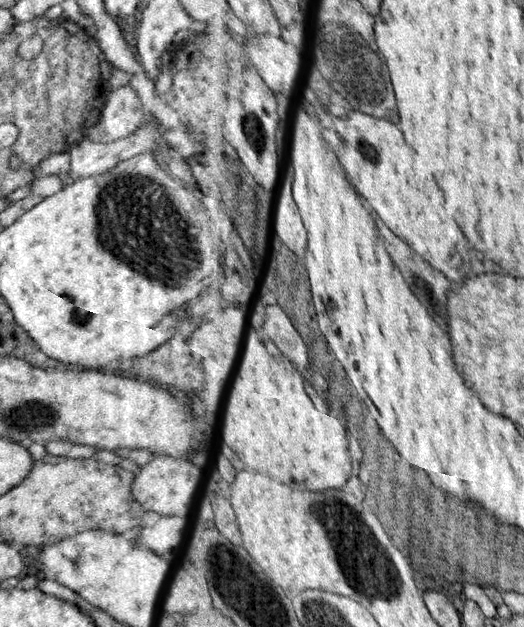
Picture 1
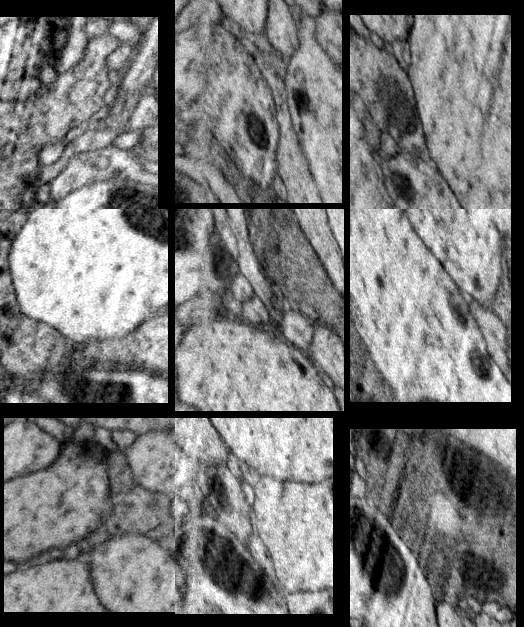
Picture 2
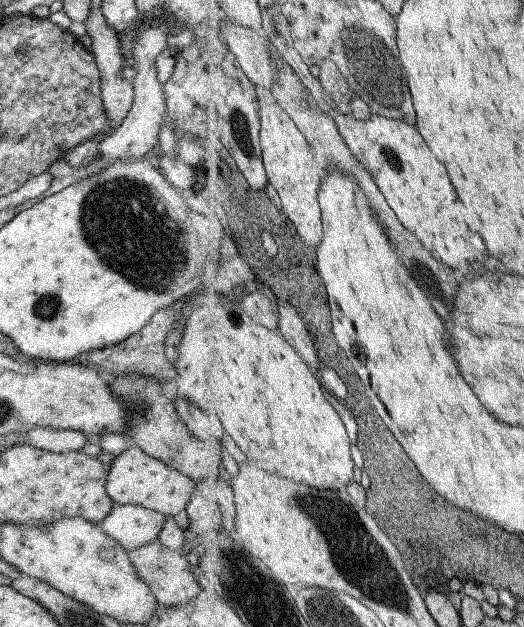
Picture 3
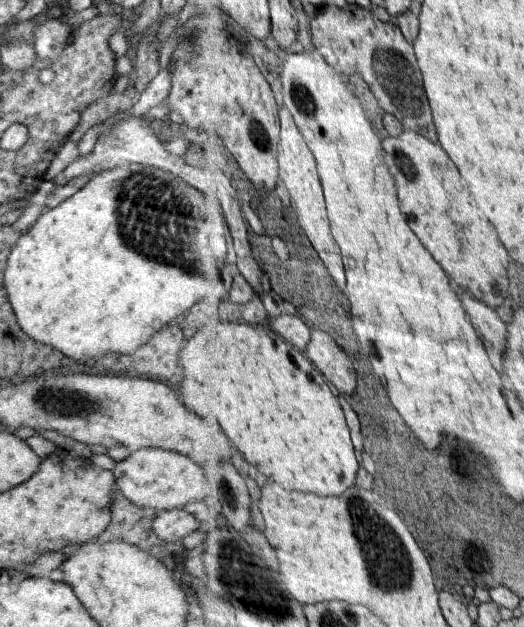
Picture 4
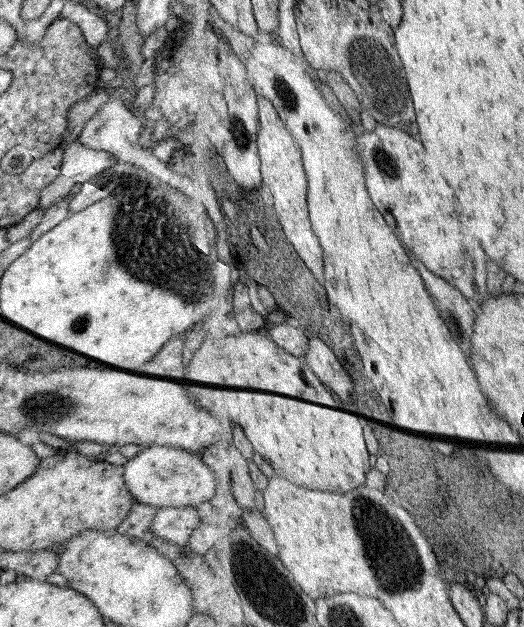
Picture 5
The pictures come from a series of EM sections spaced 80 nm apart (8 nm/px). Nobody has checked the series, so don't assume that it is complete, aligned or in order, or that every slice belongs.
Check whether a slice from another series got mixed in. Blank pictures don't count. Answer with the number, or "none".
none

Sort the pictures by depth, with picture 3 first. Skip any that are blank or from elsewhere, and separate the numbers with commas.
3, 1, 5, 4, 2

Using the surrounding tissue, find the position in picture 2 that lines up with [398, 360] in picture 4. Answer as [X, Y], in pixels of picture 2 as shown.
[384, 344]

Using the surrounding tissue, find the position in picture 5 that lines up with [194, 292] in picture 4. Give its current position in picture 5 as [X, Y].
[202, 310]

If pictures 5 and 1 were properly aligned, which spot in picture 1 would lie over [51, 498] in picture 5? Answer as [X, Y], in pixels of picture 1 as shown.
[57, 504]

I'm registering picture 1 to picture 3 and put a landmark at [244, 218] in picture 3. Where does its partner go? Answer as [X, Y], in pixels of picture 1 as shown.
[249, 218]

